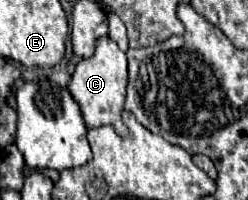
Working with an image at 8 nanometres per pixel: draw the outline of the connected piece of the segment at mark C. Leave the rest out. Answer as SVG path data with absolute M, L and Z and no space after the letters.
M103 36L95 42L95 54L75 66L73 78L69 82L69 92L81 108L87 128L111 124L119 136L125 136L127 128L121 120L125 86L127 86L127 56L125 52L119 50L119 46L109 36Z

